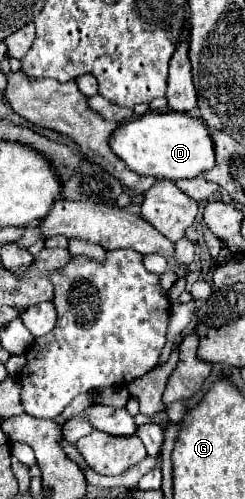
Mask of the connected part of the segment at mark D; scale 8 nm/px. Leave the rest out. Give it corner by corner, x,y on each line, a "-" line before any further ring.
147,112
121,124
109,144
127,168
141,176
167,178
175,182
181,178
197,178
215,166
215,146
205,122
185,112

